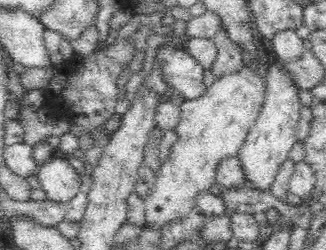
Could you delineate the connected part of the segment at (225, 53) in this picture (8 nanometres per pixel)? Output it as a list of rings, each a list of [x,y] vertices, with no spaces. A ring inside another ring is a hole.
[[[221,25],[218,33],[211,38],[218,48],[217,58],[211,67],[216,79],[220,74],[231,72],[242,65],[241,55],[244,53],[244,46],[236,38],[232,38],[225,25]]]

